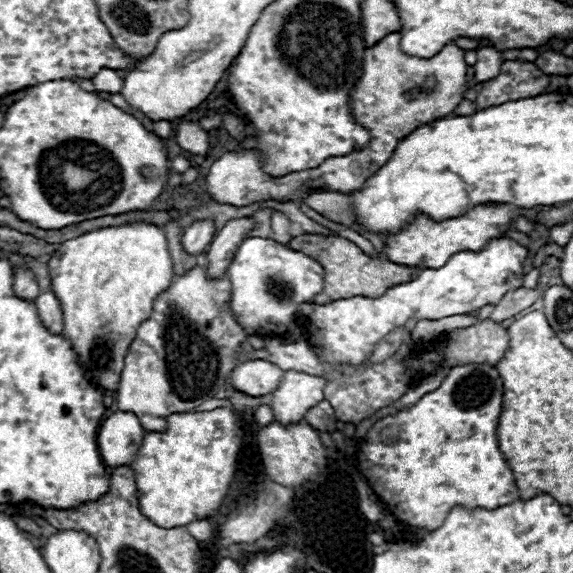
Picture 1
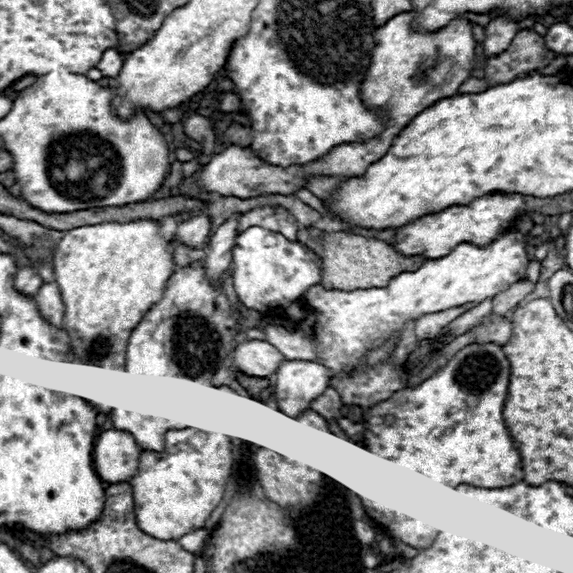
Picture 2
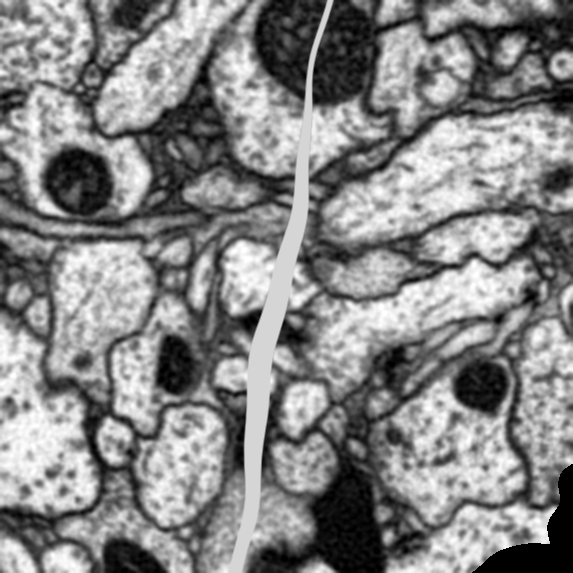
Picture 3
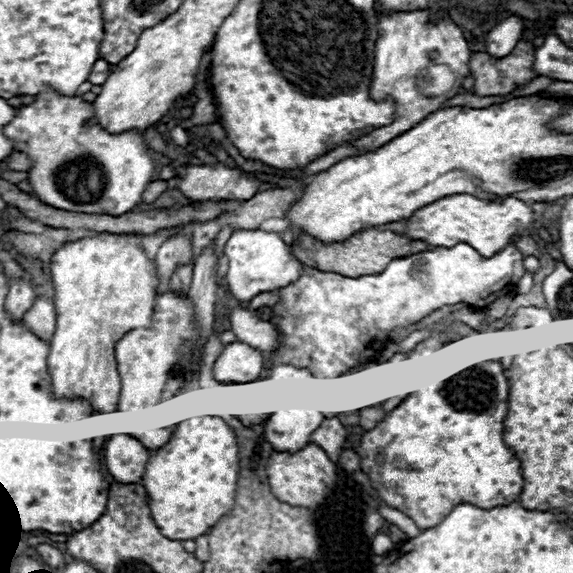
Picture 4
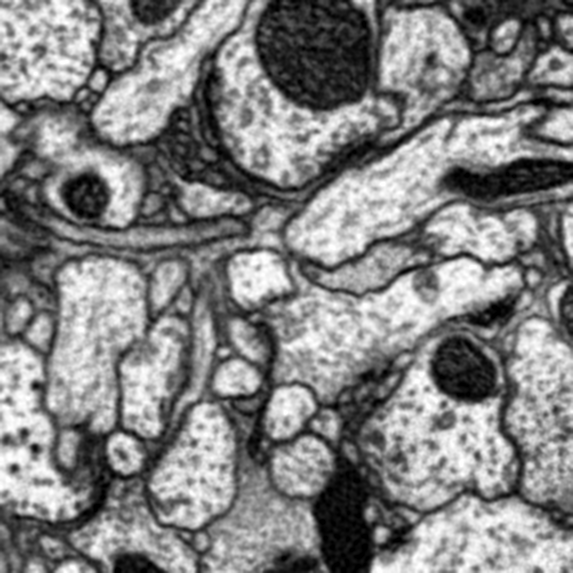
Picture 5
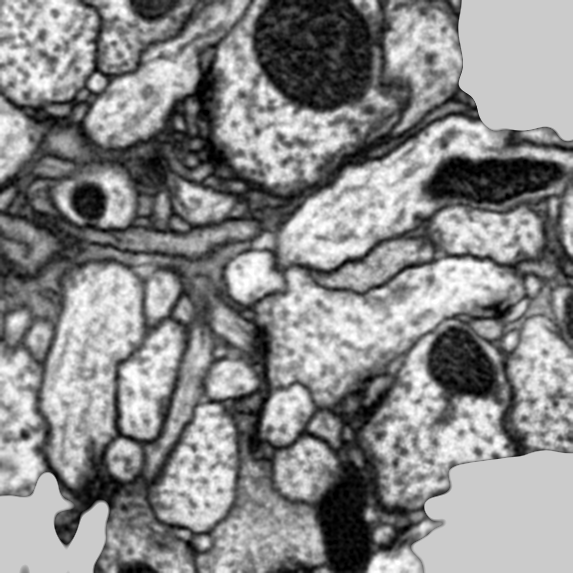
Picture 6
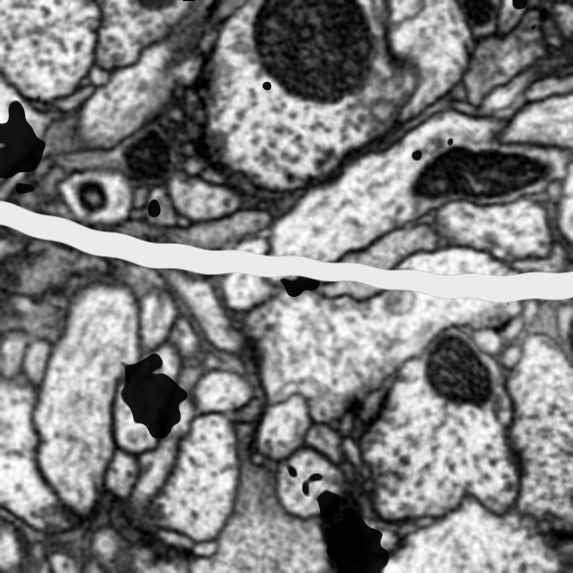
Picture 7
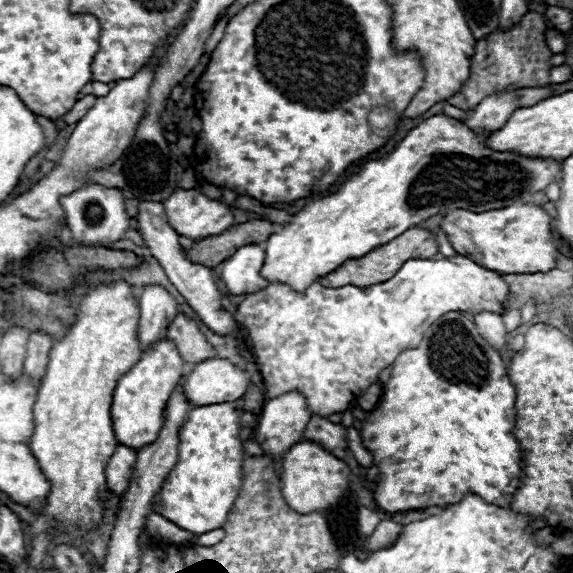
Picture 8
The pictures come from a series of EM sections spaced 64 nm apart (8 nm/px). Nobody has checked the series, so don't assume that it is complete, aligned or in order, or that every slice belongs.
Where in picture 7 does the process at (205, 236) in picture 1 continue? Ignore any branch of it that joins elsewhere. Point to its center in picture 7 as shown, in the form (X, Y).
(158, 314)

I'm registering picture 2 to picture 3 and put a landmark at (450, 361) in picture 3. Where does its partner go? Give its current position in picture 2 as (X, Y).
(443, 346)

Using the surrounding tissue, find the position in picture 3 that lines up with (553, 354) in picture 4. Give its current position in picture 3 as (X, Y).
(563, 347)

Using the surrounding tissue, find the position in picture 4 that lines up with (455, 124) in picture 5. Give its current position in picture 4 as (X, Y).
(454, 119)

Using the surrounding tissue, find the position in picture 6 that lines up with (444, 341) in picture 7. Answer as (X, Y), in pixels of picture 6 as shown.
(445, 328)

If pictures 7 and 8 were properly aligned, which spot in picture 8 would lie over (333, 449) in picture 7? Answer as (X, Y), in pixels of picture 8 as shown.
(334, 439)

